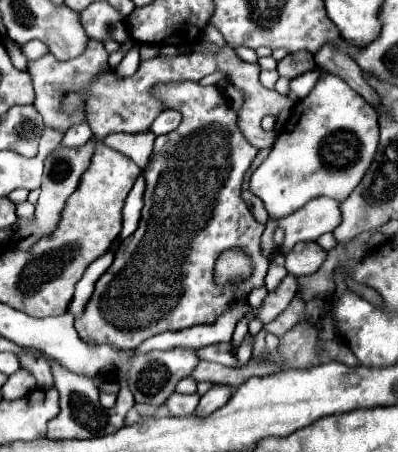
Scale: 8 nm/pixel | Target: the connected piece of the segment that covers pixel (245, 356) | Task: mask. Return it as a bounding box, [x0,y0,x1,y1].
[236,335,253,365]

